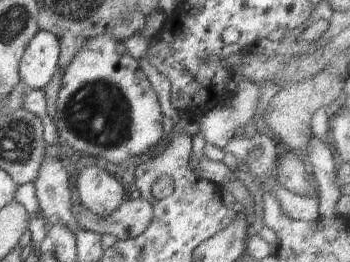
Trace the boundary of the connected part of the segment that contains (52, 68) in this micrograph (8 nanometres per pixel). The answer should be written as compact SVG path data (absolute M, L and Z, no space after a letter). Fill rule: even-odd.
M39 30L28 43L18 65L20 81L32 89L44 89L58 71L59 54L58 37Z

